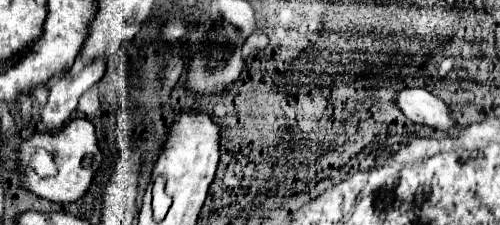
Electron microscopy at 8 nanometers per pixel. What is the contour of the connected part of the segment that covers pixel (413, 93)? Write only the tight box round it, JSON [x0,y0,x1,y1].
[396,88,456,132]

